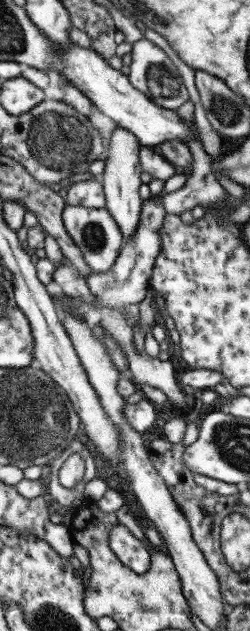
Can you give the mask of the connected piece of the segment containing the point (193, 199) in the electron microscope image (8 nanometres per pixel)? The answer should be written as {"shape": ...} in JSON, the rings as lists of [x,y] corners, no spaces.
{"shape":[[[194,140],[188,142],[188,149],[191,151],[193,162],[192,162],[192,173],[188,176],[187,182],[183,188],[180,188],[177,192],[171,194],[165,194],[161,197],[164,209],[169,214],[183,214],[187,210],[193,210],[195,206],[202,207],[215,207],[221,202],[225,202],[229,198],[229,193],[225,191],[225,188],[217,181],[212,169],[212,158],[208,155],[202,147],[202,142]]]}

